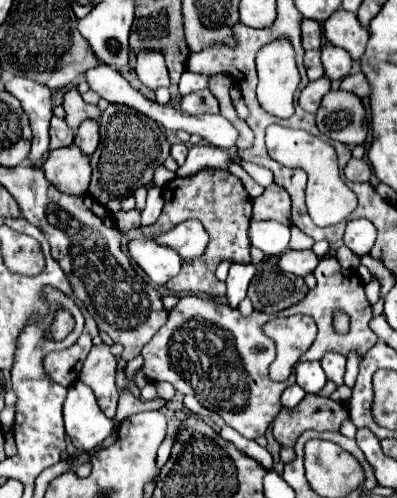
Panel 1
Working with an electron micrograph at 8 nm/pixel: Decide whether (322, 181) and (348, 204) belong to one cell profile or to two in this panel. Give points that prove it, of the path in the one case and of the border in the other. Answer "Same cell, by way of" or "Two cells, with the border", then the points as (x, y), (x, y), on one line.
Same cell, by way of (339, 188)

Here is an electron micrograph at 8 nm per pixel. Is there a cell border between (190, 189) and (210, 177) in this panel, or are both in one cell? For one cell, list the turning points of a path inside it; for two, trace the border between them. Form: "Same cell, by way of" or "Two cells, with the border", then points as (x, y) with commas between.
Same cell, by way of (199, 181)

